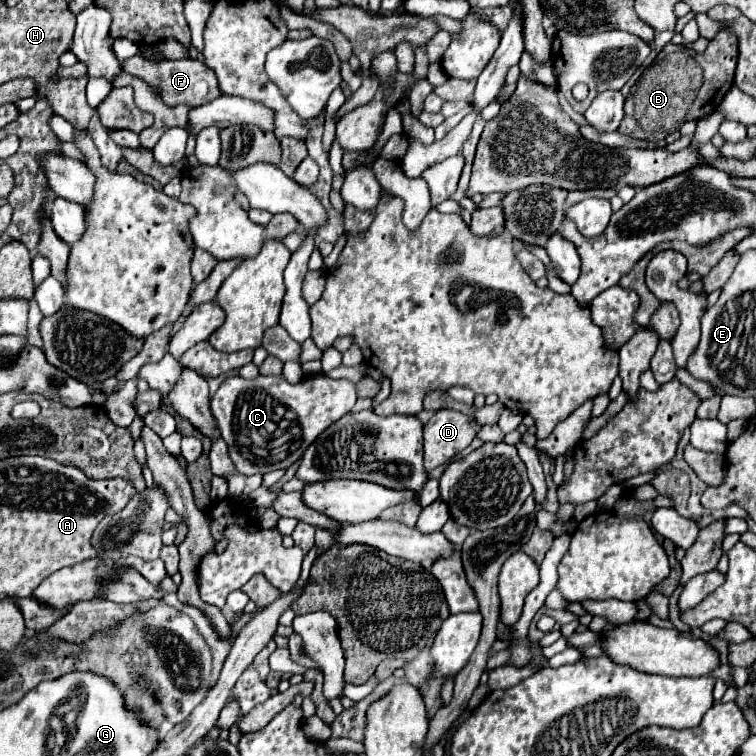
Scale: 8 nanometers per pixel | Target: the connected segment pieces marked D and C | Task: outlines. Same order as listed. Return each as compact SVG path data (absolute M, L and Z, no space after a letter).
M437 410L423 428L425 470L449 462L471 444L481 426L455 410Z
M323 374L305 376L295 386L283 376L257 376L253 380L229 376L211 398L211 410L237 472L263 476L295 464L325 428L353 408L355 400L353 382L329 380Z

